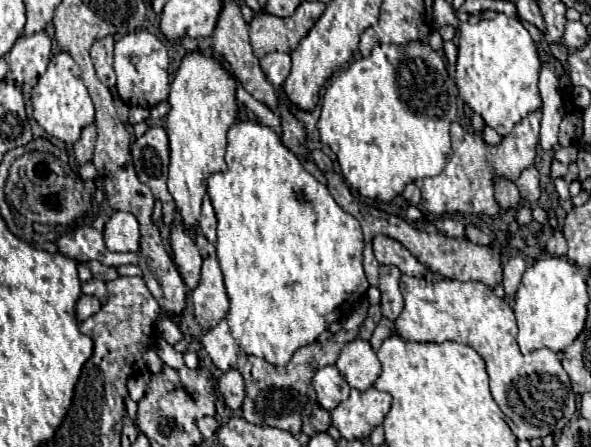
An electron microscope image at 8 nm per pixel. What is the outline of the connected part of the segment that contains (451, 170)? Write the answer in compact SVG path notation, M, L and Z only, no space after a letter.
M536 110L528 114L520 124L514 126L514 130L504 136L502 141L496 146L488 146L480 134L472 134L464 130L458 122L452 122L450 126L450 136L452 136L452 156L446 168L434 176L434 178L424 178L416 180L420 192L422 192L422 206L440 216L440 214L454 214L454 212L468 212L468 214L496 214L498 204L492 198L492 180L494 172L504 174L508 180L516 180L520 172L528 166L534 164L536 156L536 146L538 146L538 128L540 128L540 118L542 112Z

